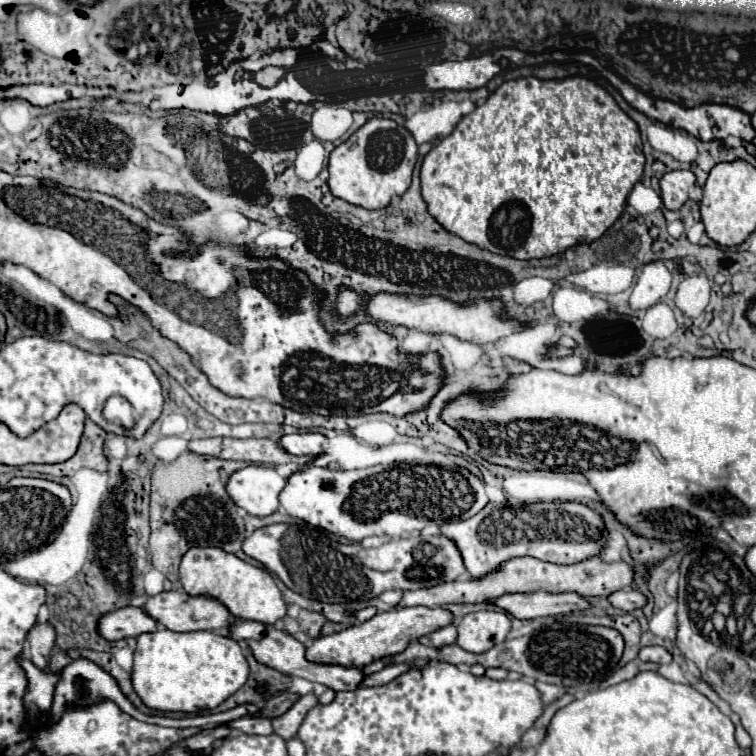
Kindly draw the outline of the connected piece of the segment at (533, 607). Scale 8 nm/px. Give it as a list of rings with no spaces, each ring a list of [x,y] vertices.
[[[538,590],[536,594],[504,594],[496,598],[494,604],[498,604],[520,620],[570,614],[590,608],[590,600],[580,594],[548,594],[545,590]]]

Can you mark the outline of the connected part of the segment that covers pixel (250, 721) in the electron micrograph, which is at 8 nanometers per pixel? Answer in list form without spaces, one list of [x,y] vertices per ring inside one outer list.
[[[242,716],[242,718],[236,718],[228,724],[224,724],[232,730],[240,730],[244,734],[272,734],[272,724],[268,718],[262,718],[262,716]]]

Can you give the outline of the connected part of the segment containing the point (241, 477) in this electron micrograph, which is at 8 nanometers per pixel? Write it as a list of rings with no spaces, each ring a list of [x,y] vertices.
[[[246,466],[232,474],[228,494],[236,506],[252,516],[270,516],[278,510],[278,494],[284,490],[286,478],[268,466]]]

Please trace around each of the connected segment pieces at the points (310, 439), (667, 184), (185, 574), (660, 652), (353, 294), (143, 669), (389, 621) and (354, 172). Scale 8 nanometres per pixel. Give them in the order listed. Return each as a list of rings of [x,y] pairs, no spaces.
[[[296,432],[296,434],[284,434],[278,438],[278,446],[284,448],[292,456],[302,456],[302,454],[318,454],[320,446],[326,438],[318,432]]]
[[[672,170],[660,178],[660,196],[668,210],[678,210],[688,200],[688,188],[696,182],[690,170]]]
[[[192,546],[182,556],[180,582],[182,582],[182,588],[190,596],[208,594],[208,596],[220,600],[234,616],[240,616],[244,620],[274,624],[276,620],[286,616],[286,604],[284,604],[282,594],[280,594],[278,586],[274,584],[272,576],[264,568],[252,566],[234,554],[224,552],[222,548]]]
[[[646,646],[646,648],[640,650],[638,658],[642,662],[658,662],[658,664],[664,664],[670,658],[670,654],[666,652],[664,646]]]
[[[338,286],[338,296],[334,302],[334,310],[338,316],[354,316],[362,308],[362,294],[348,286]]]
[[[160,628],[138,636],[132,684],[142,702],[160,712],[214,710],[248,680],[248,662],[236,640],[210,630],[172,632]]]
[[[412,606],[412,608],[394,608],[388,612],[376,614],[372,620],[350,626],[342,632],[320,636],[310,648],[306,648],[306,658],[310,662],[332,662],[352,668],[362,668],[374,660],[380,660],[384,656],[394,656],[398,652],[404,652],[410,640],[418,640],[420,636],[432,634],[444,626],[448,626],[454,620],[452,612],[446,608],[426,608],[426,606]]]
[[[370,118],[346,142],[336,146],[330,154],[328,186],[338,198],[378,210],[390,204],[392,196],[402,196],[412,180],[418,146],[412,134],[390,118]]]

